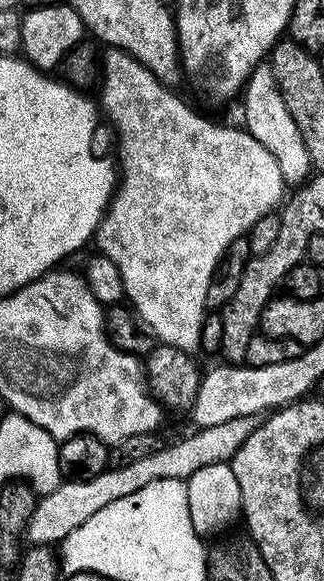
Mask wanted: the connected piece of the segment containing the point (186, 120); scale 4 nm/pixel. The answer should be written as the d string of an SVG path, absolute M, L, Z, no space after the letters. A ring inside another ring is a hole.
M109 48L107 52L108 54L105 57L103 54L102 57L102 84L99 86L101 89L98 105L103 116L105 113L109 123L116 128L116 137L120 140L120 157L118 156L116 192L113 193L112 201L108 204L108 210L104 212L100 226L96 229L94 245L100 248L97 250L103 256L112 260L114 267L118 267L123 296L128 296L129 303L136 308L136 311L134 310L135 316L142 322L143 328L153 335L159 344L178 347L184 353L195 354L200 348L200 336L206 316L207 287L212 284L216 265L222 259L223 253L226 252L230 243L245 236L248 230L254 227L254 223L258 223L258 219L262 219L267 213L273 212L285 200L286 186L282 179L282 171L278 171L278 163L274 159L274 155L270 155L270 151L266 151L266 147L262 147L262 143L258 143L258 139L250 136L247 129L243 127L231 129L228 125L215 125L210 118L195 113L176 94L175 88L163 85L149 69L142 67L142 63L138 63L138 59L134 59L129 53L124 53L120 49Z

